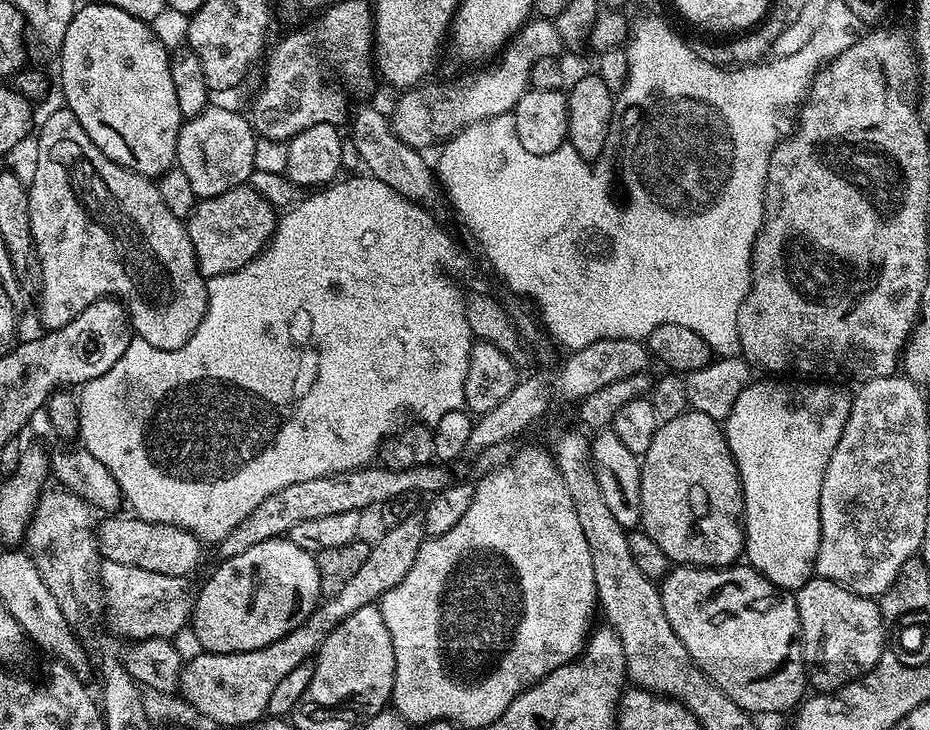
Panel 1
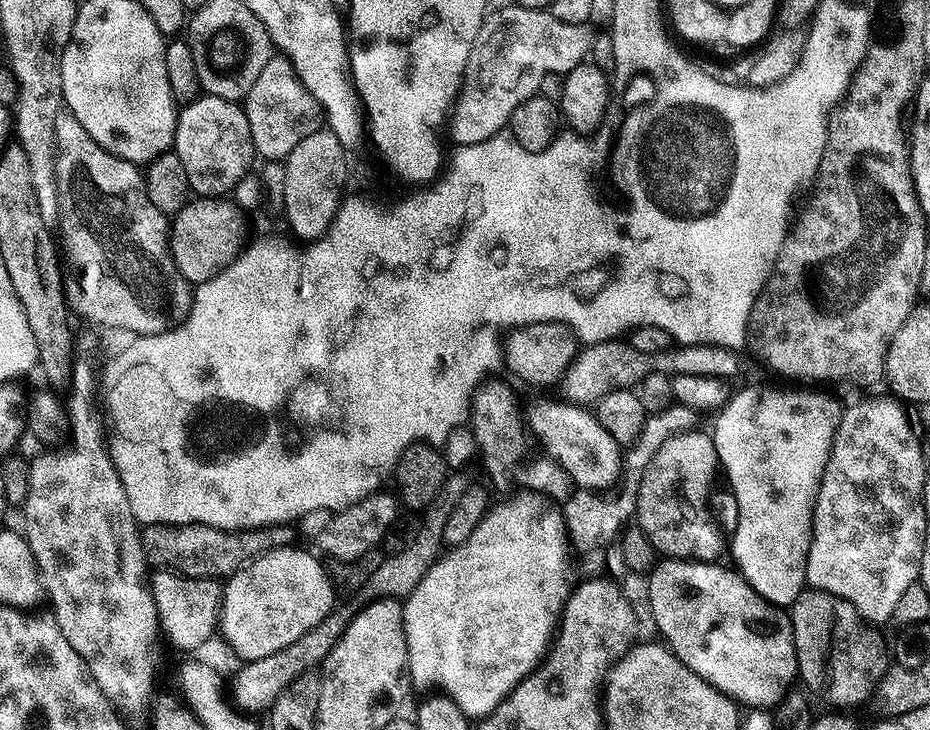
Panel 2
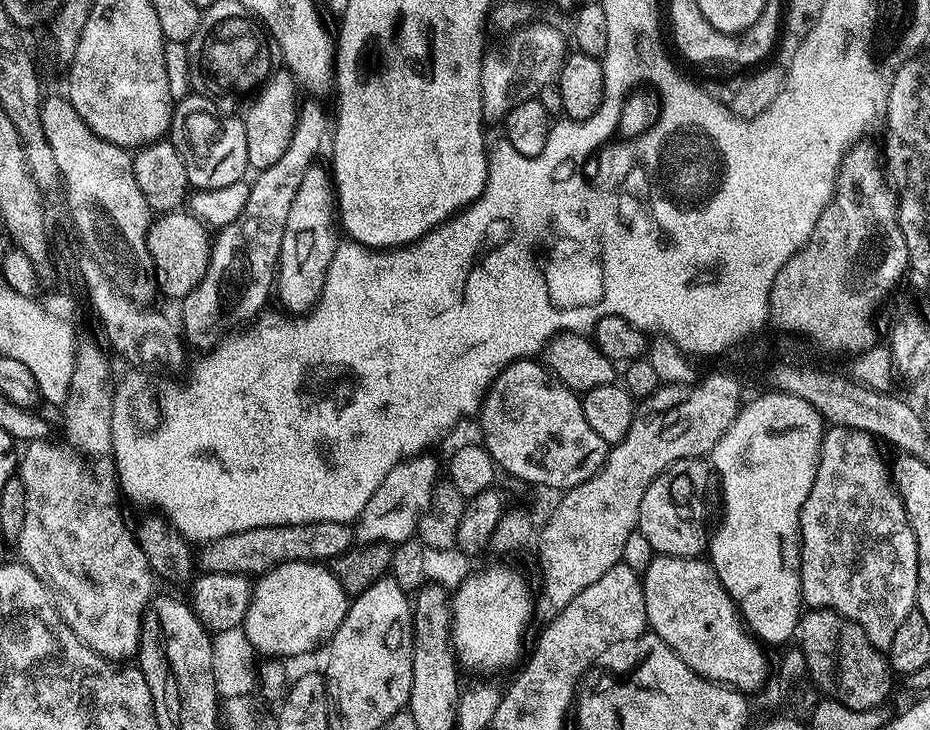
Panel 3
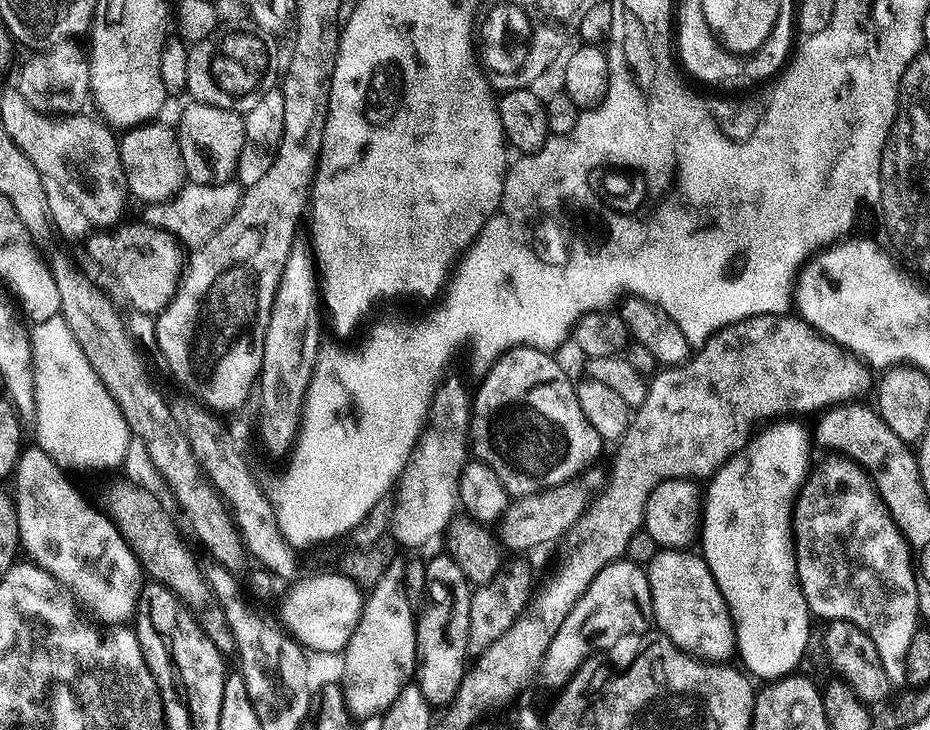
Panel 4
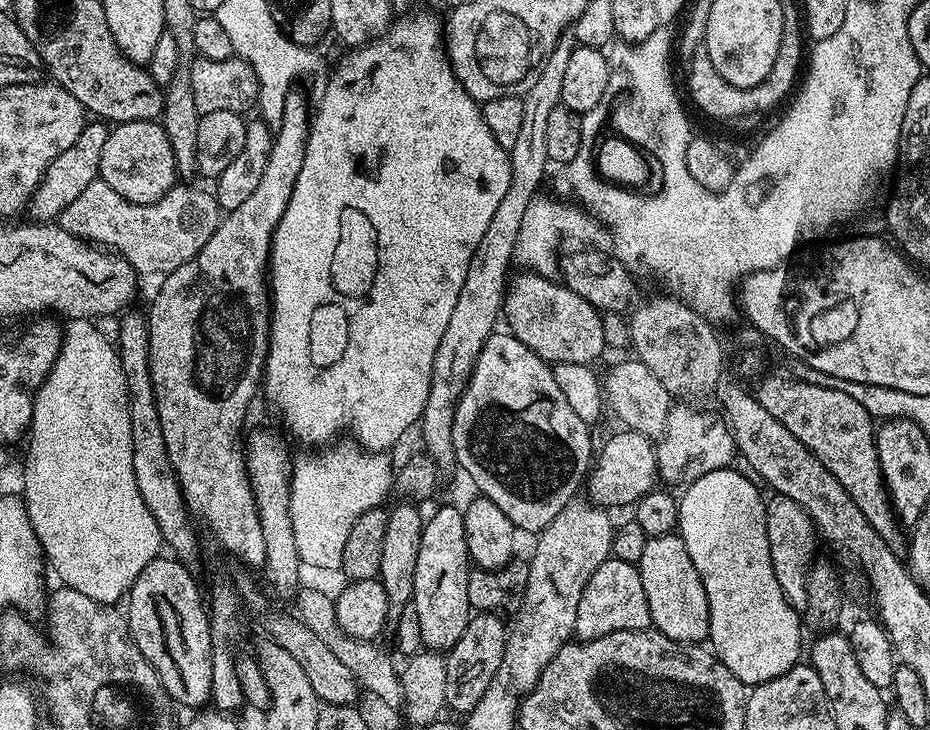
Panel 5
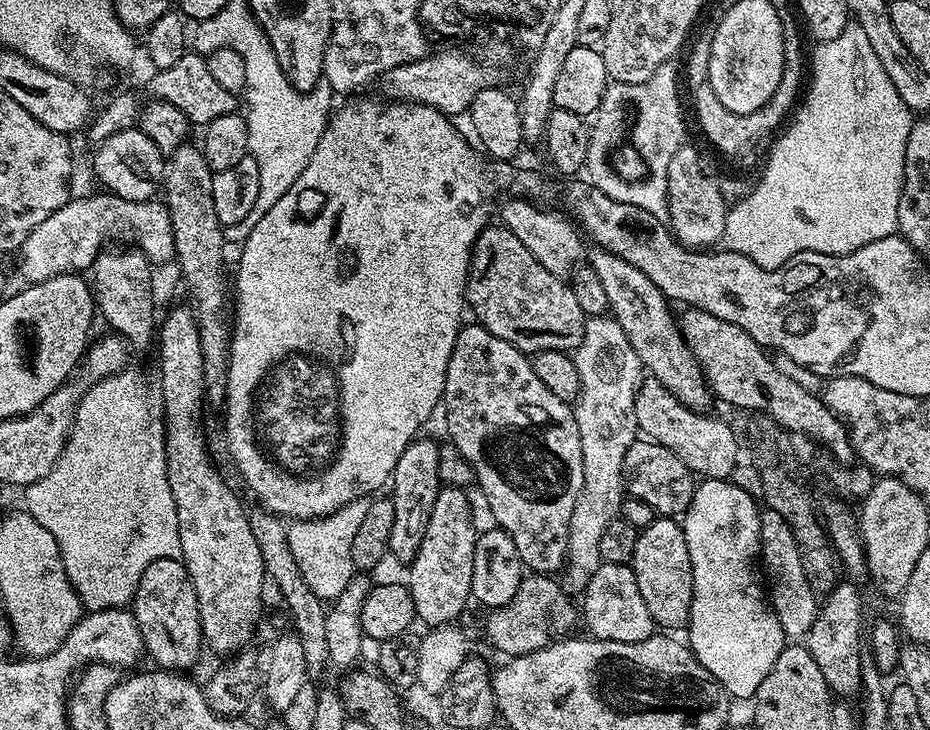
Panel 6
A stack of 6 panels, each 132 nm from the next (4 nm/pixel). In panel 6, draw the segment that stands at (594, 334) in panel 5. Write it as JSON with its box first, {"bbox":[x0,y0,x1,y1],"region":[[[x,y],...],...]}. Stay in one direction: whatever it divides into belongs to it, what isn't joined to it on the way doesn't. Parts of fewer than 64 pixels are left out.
{"bbox":[466,222,586,354],"region":[[[500,222],[489,223],[474,242],[466,304],[490,334],[510,342],[510,346],[525,354],[542,350],[571,353],[582,342],[586,317],[582,306],[578,306],[578,298],[574,298],[571,283],[550,274]]]}

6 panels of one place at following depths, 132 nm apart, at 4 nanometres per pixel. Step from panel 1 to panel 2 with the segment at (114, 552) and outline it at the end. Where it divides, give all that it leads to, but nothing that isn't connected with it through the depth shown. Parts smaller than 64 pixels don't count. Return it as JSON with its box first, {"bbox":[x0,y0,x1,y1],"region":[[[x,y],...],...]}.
{"bbox":[142,522,296,578],"region":[[[186,522],[183,524],[150,524],[142,532],[142,542],[147,563],[156,568],[177,571],[180,575],[190,577],[227,578],[239,568],[245,568],[252,560],[258,559],[275,548],[286,548],[293,543],[296,532],[291,523],[267,524],[265,528],[247,528],[241,532],[227,532],[221,528],[211,528],[203,522]]]}

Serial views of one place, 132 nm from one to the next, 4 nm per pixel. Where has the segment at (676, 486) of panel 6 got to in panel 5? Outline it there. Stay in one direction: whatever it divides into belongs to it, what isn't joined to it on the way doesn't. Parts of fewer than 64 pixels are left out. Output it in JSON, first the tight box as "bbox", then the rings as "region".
{"bbox":[586,430,658,510],"region":[[[619,430],[602,448],[602,454],[595,457],[590,468],[590,475],[586,480],[586,488],[589,488],[590,499],[593,504],[599,504],[605,510],[612,508],[624,508],[635,505],[646,493],[653,491],[658,484],[656,470],[656,446],[649,437]]]}

